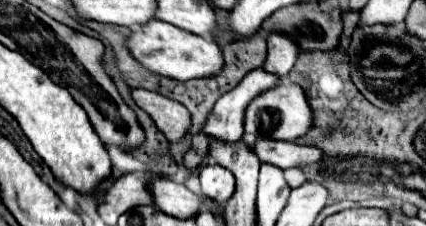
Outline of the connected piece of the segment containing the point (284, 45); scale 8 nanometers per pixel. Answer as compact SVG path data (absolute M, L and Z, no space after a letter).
M273 31L267 37L267 47L269 47L269 53L267 53L267 61L263 63L263 69L285 77L301 53L299 43L291 35Z

